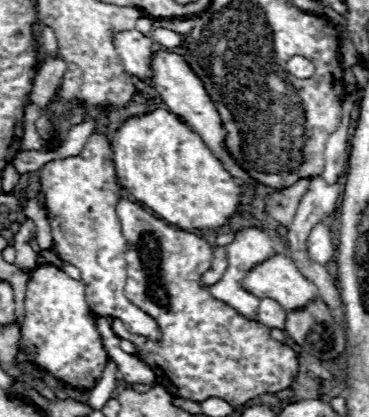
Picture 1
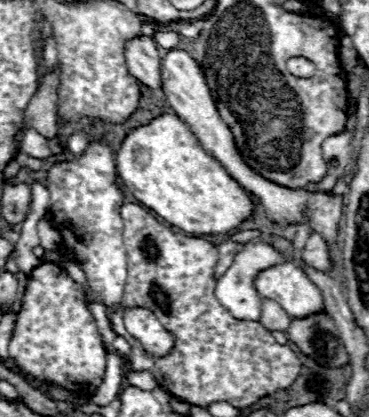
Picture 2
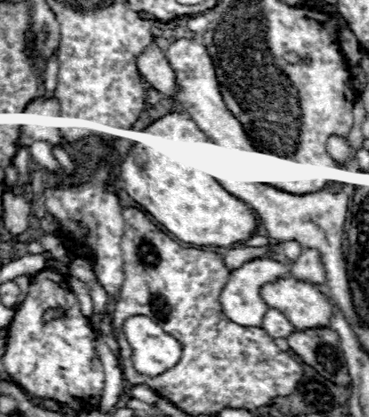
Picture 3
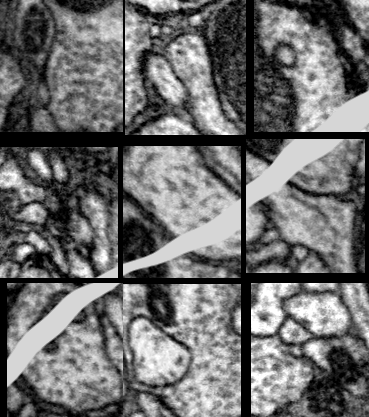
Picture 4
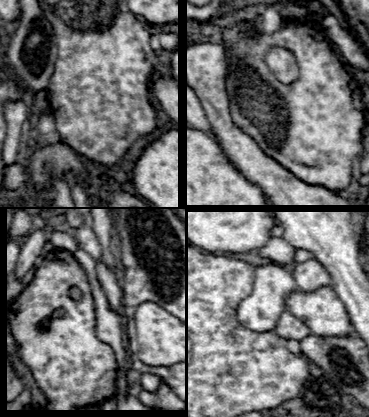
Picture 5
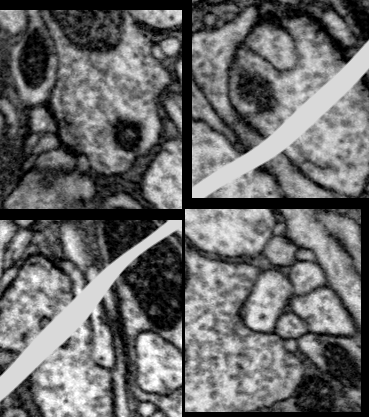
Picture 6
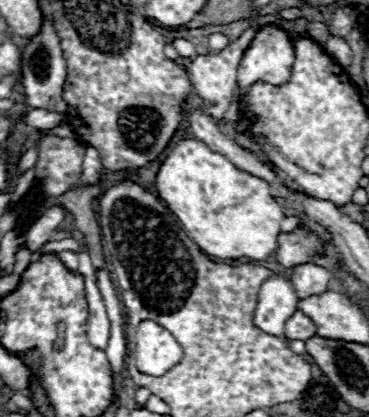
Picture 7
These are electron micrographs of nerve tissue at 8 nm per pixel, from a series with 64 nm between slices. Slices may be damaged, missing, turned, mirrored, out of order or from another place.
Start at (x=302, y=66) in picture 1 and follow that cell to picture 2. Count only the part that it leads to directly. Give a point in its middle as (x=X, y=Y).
(x=299, y=66)

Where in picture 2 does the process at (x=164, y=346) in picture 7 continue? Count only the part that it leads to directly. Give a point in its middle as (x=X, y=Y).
(x=140, y=323)

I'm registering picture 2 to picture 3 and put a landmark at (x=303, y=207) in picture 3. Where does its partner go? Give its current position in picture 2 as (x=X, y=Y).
(x=304, y=200)

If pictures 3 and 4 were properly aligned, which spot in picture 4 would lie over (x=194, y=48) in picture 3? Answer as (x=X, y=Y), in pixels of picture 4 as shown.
(x=188, y=44)

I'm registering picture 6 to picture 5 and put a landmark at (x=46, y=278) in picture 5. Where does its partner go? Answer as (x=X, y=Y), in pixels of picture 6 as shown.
(x=26, y=285)

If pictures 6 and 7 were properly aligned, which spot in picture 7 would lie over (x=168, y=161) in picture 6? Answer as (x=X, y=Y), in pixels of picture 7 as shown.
(x=175, y=157)

